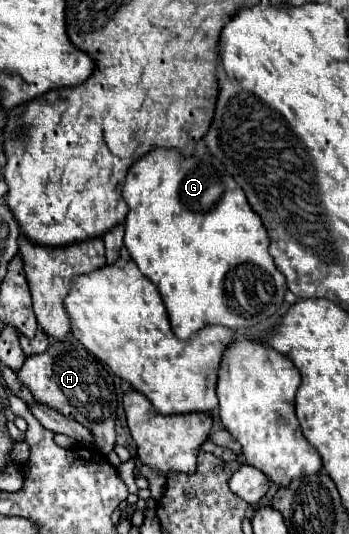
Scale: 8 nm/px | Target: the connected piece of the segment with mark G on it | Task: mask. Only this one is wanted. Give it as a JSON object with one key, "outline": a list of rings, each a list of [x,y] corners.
{"outline":[[[153,149],[131,167],[123,197],[129,205],[125,247],[139,271],[157,285],[177,339],[189,339],[205,325],[223,325],[235,331],[265,327],[281,309],[287,285],[269,255],[269,235],[261,217],[247,203],[243,189],[219,159],[203,155],[199,161],[197,157],[183,157],[177,149]]]}

